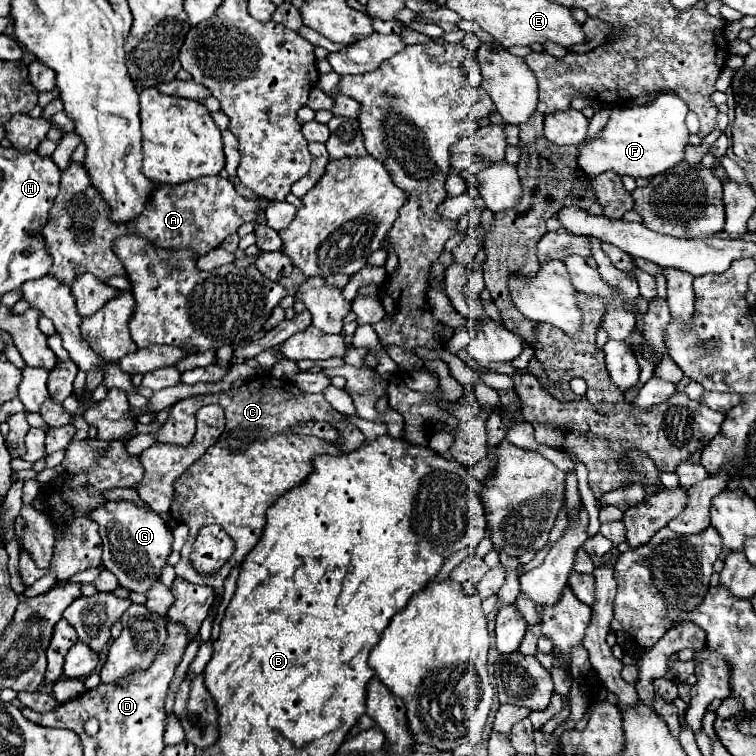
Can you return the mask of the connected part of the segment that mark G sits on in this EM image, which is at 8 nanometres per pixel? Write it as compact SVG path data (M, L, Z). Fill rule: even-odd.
M106 502L100 506L100 510L94 510L92 516L96 518L96 524L100 526L102 536L102 564L110 572L102 572L94 586L100 592L112 592L118 582L120 586L126 586L132 592L146 594L162 574L162 568L166 566L166 558L172 554L172 532L162 522L162 518L146 508L140 508L132 502ZM118 578L118 580L116 580Z

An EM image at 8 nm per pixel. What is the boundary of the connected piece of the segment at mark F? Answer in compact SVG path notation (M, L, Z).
M660 94L652 104L648 106L626 106L626 108L612 108L610 120L606 124L606 128L598 134L596 140L580 146L580 154L578 154L578 164L586 174L600 174L604 170L612 170L620 176L628 174L634 178L652 178L660 172L666 172L668 168L674 168L676 164L680 164L684 160L684 150L688 146L688 138L690 132L686 128L686 112L688 106L676 96L676 94Z

